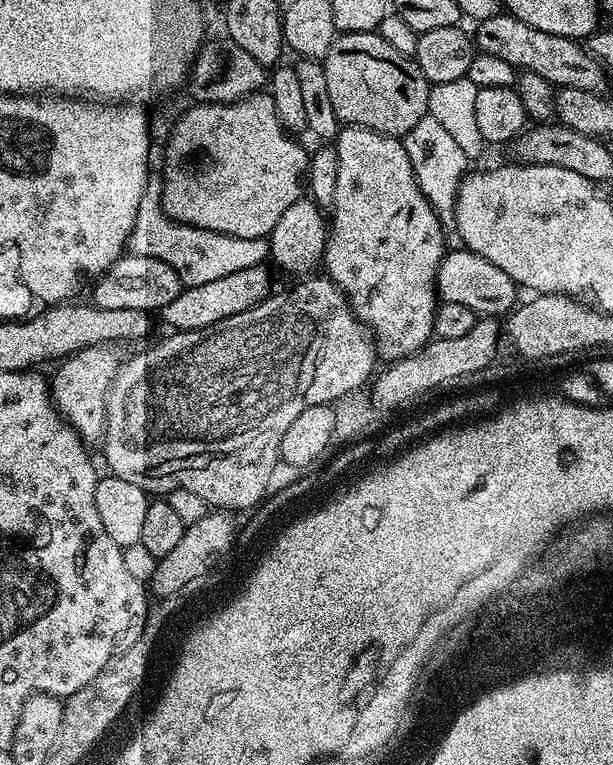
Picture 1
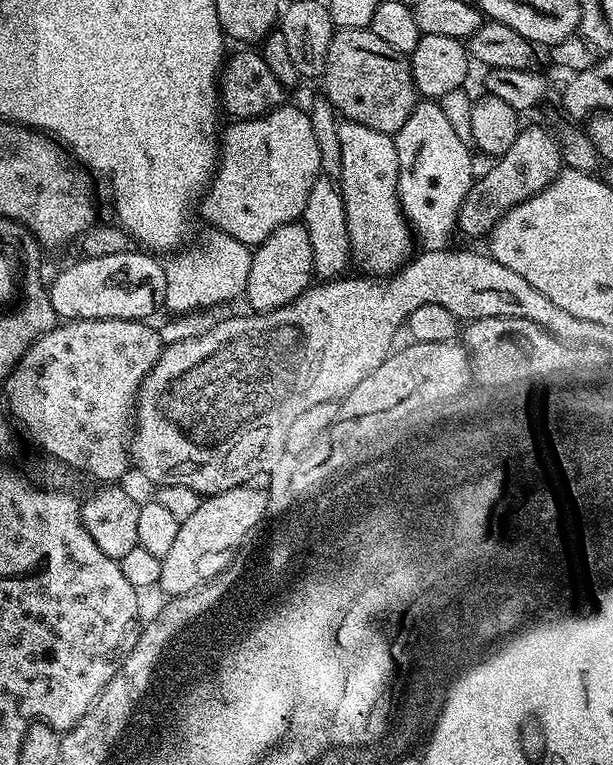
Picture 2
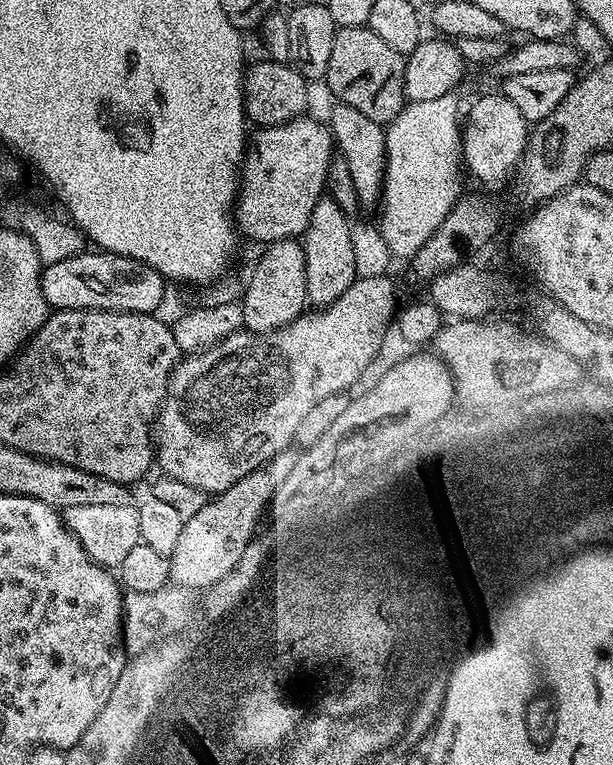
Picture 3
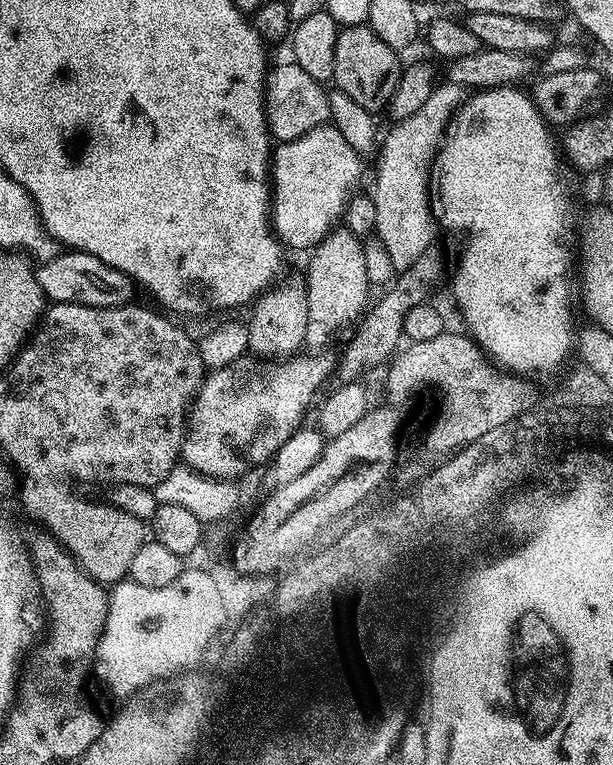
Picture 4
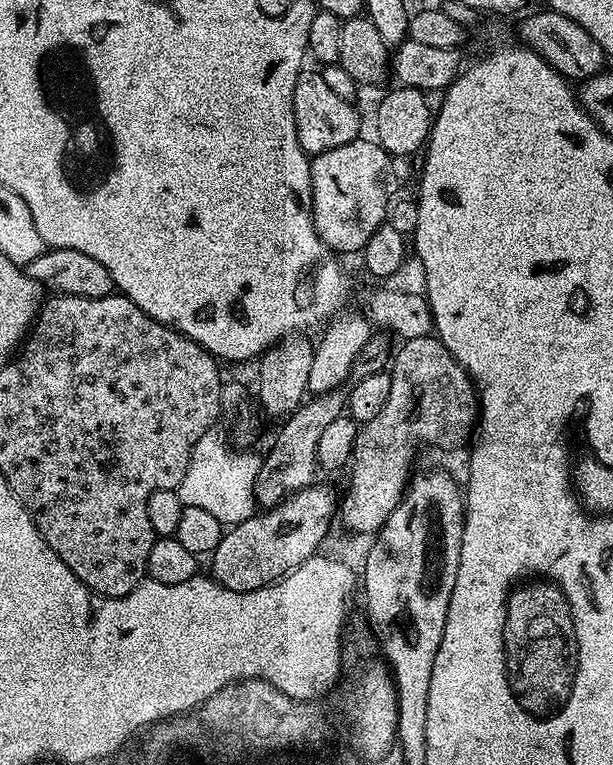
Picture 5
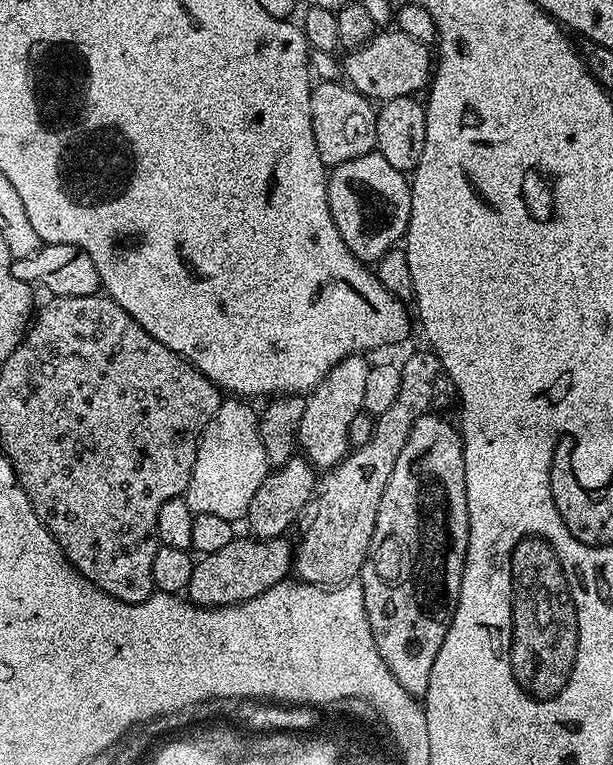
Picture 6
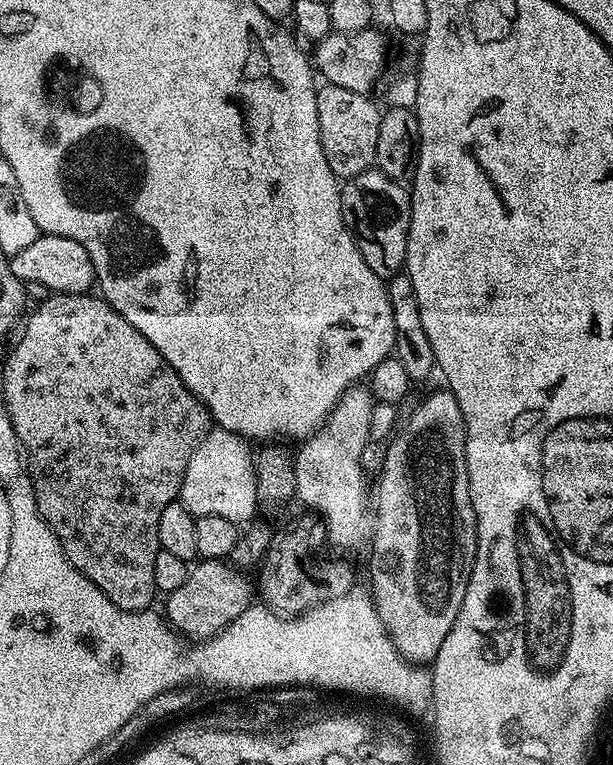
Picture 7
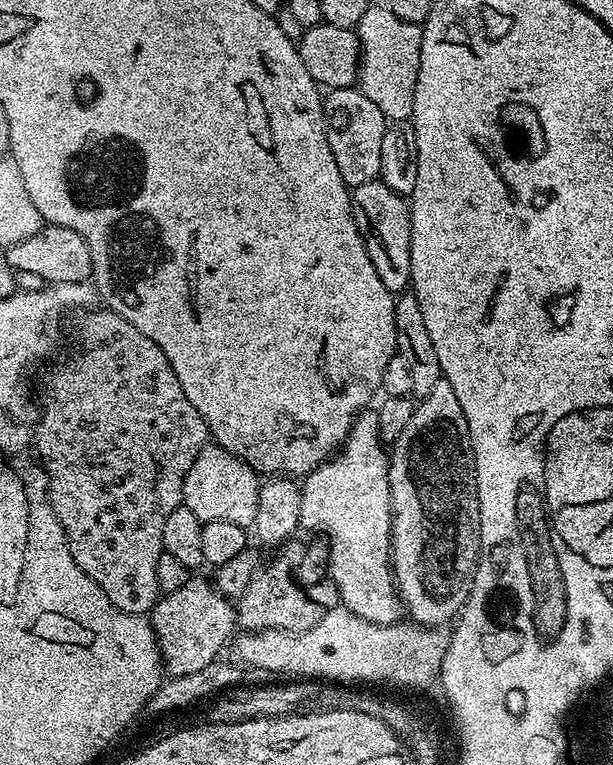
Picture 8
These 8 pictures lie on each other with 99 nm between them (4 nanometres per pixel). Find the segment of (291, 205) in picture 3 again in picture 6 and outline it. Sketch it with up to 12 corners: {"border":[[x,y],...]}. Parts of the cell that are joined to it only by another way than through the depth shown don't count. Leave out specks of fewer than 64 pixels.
{"border":[[378,151],[335,165],[342,242],[375,262],[408,231],[410,180]]}

